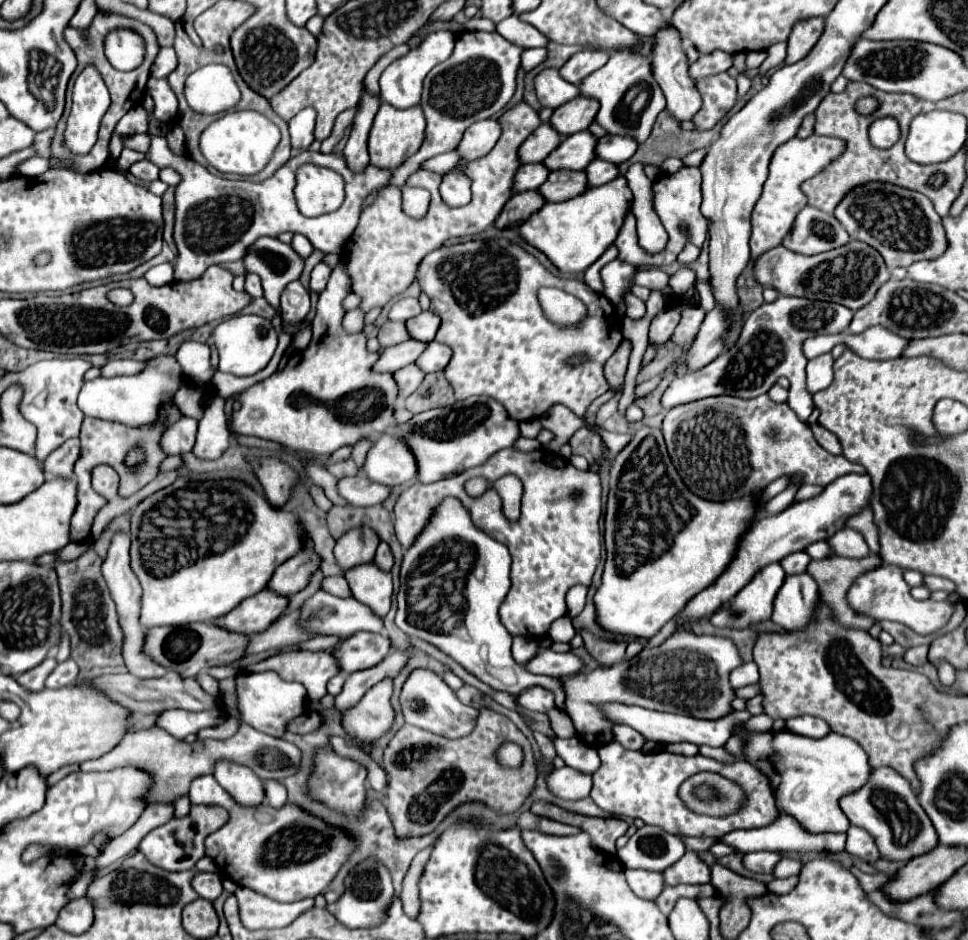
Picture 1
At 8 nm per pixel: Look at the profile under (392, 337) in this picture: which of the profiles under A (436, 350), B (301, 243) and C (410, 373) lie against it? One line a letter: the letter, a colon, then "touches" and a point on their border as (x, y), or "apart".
A: apart
B: apart
C: apart

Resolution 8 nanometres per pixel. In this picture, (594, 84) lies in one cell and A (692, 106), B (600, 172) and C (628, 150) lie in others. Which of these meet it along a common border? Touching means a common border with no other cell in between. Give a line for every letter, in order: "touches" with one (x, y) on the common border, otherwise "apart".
A: touches (658, 83)
B: apart
C: touches (626, 135)

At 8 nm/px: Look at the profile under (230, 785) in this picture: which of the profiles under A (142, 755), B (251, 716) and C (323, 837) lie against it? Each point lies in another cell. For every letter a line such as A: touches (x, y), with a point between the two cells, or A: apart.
A: touches (240, 765)
B: apart
C: touches (231, 796)

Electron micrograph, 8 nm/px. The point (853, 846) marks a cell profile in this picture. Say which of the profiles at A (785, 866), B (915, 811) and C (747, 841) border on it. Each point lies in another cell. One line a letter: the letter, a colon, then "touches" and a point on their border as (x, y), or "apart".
A: apart
B: touches (870, 835)
C: touches (845, 841)

